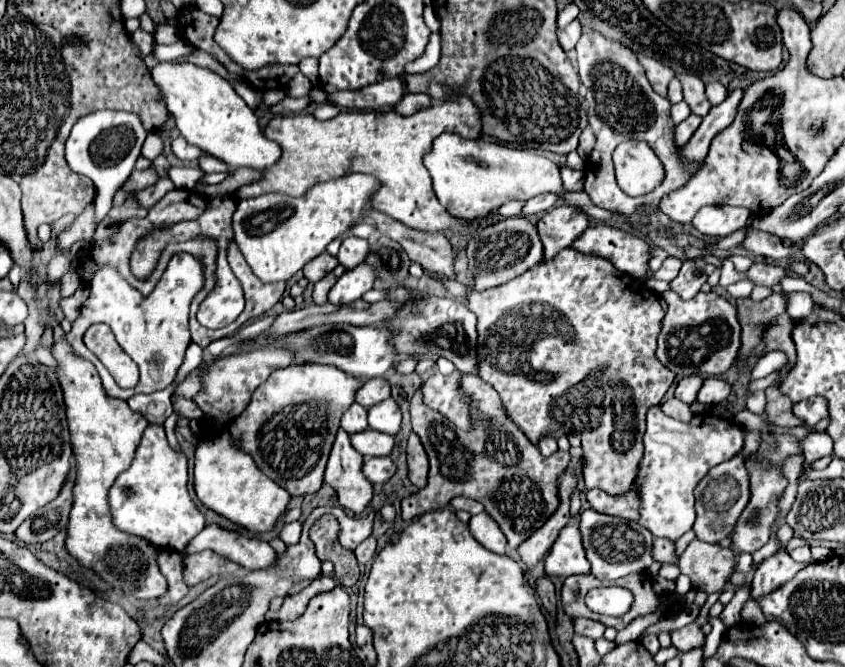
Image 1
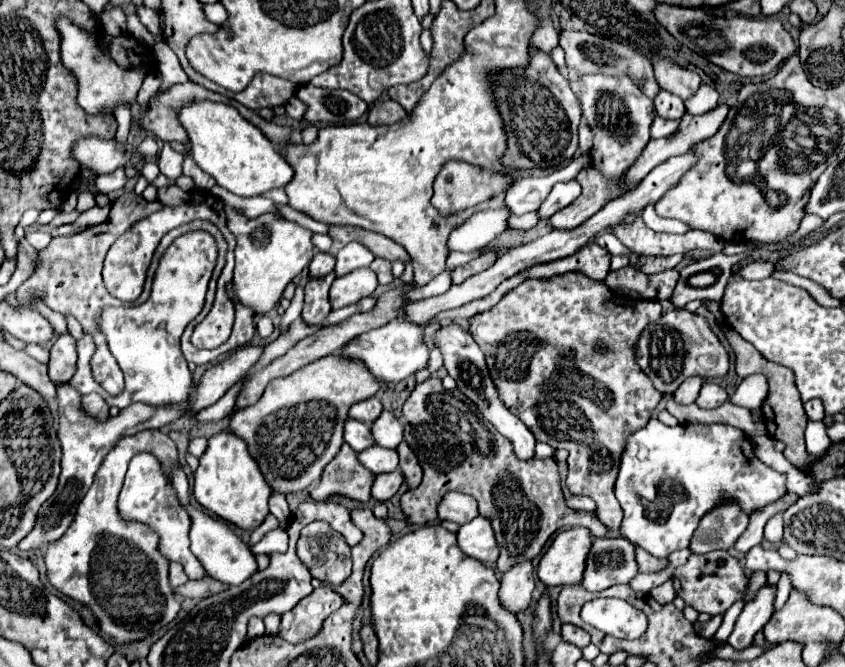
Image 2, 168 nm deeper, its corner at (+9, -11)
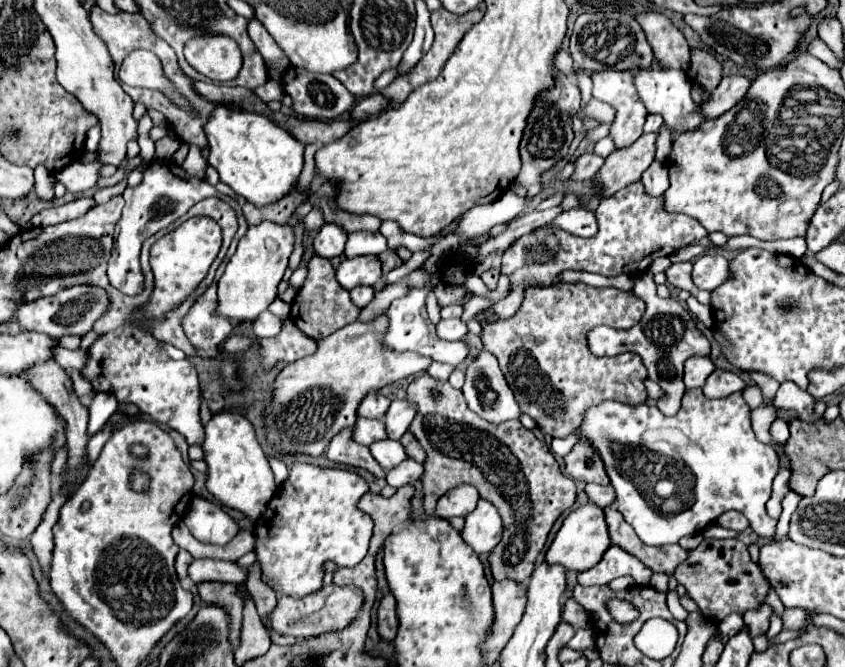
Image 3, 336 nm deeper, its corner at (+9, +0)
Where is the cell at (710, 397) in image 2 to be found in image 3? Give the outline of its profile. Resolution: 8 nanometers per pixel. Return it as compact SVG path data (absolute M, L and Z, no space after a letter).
M714 369L712 375L706 379L706 385L702 387L704 395L708 399L722 399L728 397L730 393L742 391L746 387L746 383L732 371L724 371L724 369Z

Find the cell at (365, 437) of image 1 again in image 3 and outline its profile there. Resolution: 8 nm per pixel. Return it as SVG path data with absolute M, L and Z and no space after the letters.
M384 439L384 441L372 443L370 445L370 453L380 463L380 467L384 471L392 469L394 465L398 465L398 463L402 463L406 459L402 443L400 441L392 441L392 439Z

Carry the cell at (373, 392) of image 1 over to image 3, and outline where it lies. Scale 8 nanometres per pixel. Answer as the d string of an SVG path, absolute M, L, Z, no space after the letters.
M370 393L364 397L364 401L358 407L360 417L370 417L370 419L380 419L386 415L386 409L390 405L390 399L380 395L380 393Z

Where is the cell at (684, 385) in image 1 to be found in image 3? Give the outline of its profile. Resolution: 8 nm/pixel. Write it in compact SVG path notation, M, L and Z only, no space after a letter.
M690 357L686 361L686 369L684 369L684 383L686 389L698 389L704 385L706 377L714 371L716 367L712 365L710 357Z

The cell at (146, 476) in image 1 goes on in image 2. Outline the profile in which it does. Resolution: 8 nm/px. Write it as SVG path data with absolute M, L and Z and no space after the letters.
M142 452L130 460L130 470L126 474L124 488L120 492L118 508L120 508L120 514L124 520L142 522L142 524L150 526L154 532L158 532L160 534L160 552L168 560L180 562L190 580L200 580L200 578L208 576L208 572L204 572L204 566L200 564L200 560L196 560L196 556L192 556L192 552L190 552L190 544L188 544L190 516L180 506L172 484L168 484L166 476L160 470L160 462L152 454Z

